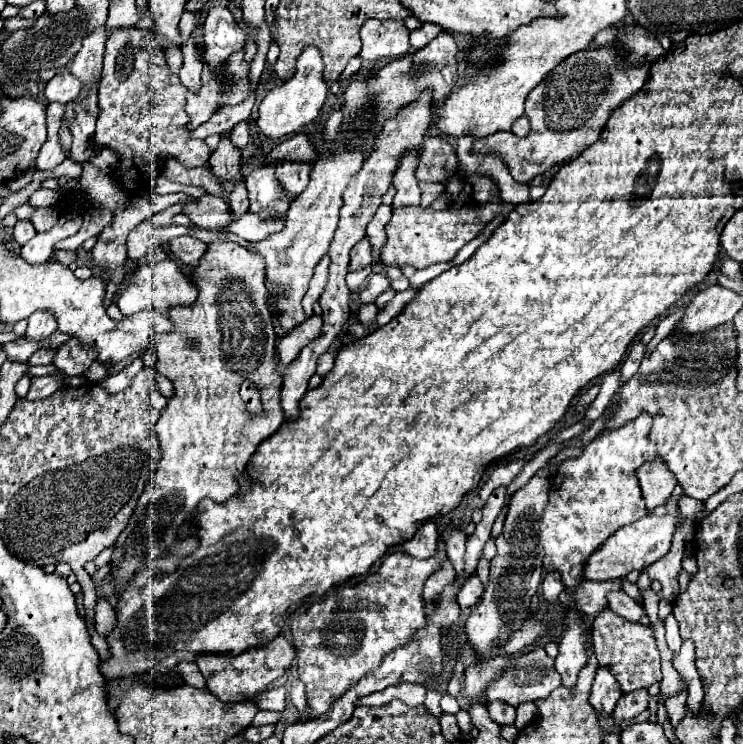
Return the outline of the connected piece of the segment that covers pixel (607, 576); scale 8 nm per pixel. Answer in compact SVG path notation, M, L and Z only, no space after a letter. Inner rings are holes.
M680 496L678 500L678 516L672 514L664 514L664 516L652 516L648 514L646 518L638 520L636 524L628 524L624 528L620 528L620 532L616 532L616 536L610 536L588 560L586 560L586 568L584 568L584 578L586 580L618 580L618 578L626 578L628 572L632 570L644 570L646 566L654 564L656 560L660 560L668 550L670 550L670 542L672 536L676 532L676 526L682 518L698 518L698 514L704 510L704 502L702 500L692 500L690 496Z

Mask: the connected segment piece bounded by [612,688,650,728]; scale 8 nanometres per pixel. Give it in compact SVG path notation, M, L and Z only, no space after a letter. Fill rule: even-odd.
M640 688L640 692L628 692L618 700L616 710L612 712L612 722L616 728L620 728L620 724L624 720L632 720L638 714L642 714L648 708L648 700L650 694L646 688Z

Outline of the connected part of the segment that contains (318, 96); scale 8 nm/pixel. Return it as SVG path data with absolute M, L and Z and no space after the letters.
M306 46L302 54L296 58L294 76L272 88L258 106L258 128L264 136L276 140L286 134L296 134L302 126L312 124L316 120L328 94L328 84L322 72L324 72L324 64L322 64L320 50L316 46Z

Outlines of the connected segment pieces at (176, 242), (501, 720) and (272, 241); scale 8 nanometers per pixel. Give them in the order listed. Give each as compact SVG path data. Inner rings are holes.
M180 236L180 238L170 240L168 250L182 264L194 266L194 264L198 264L202 260L202 256L208 250L208 246L202 240L194 238L194 236Z
M496 700L496 702L492 702L492 704L486 704L486 708L488 708L488 714L490 714L490 718L494 720L494 722L498 722L498 724L514 724L514 718L516 718L516 710L510 706L510 704L504 704L504 702L500 702L500 700Z
M350 144L338 146L334 156L320 158L316 164L312 164L308 188L290 204L284 230L270 234L262 242L248 242L248 248L252 248L252 252L264 258L266 276L274 284L274 290L288 292L288 296L282 298L274 308L274 312L278 314L278 324L286 332L290 332L292 328L296 328L306 320L300 302L308 290L308 282L314 274L314 266L328 252L328 244L332 242L332 236L336 232L338 212L342 208L342 192L348 186L348 180L352 180L352 176L360 170L362 162L364 162L362 152L352 150Z

